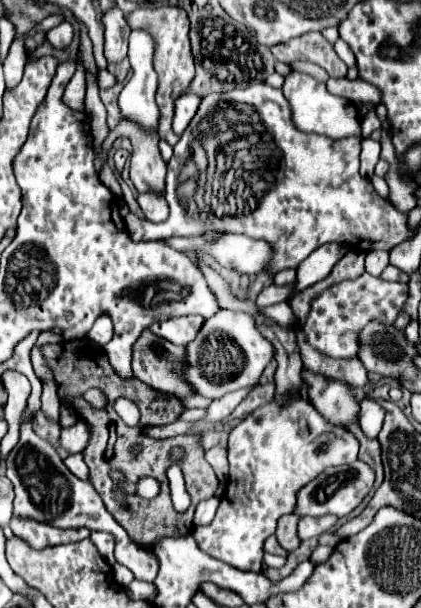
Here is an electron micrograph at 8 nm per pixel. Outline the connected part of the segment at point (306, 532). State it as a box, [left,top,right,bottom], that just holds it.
[298,516,338,540]

